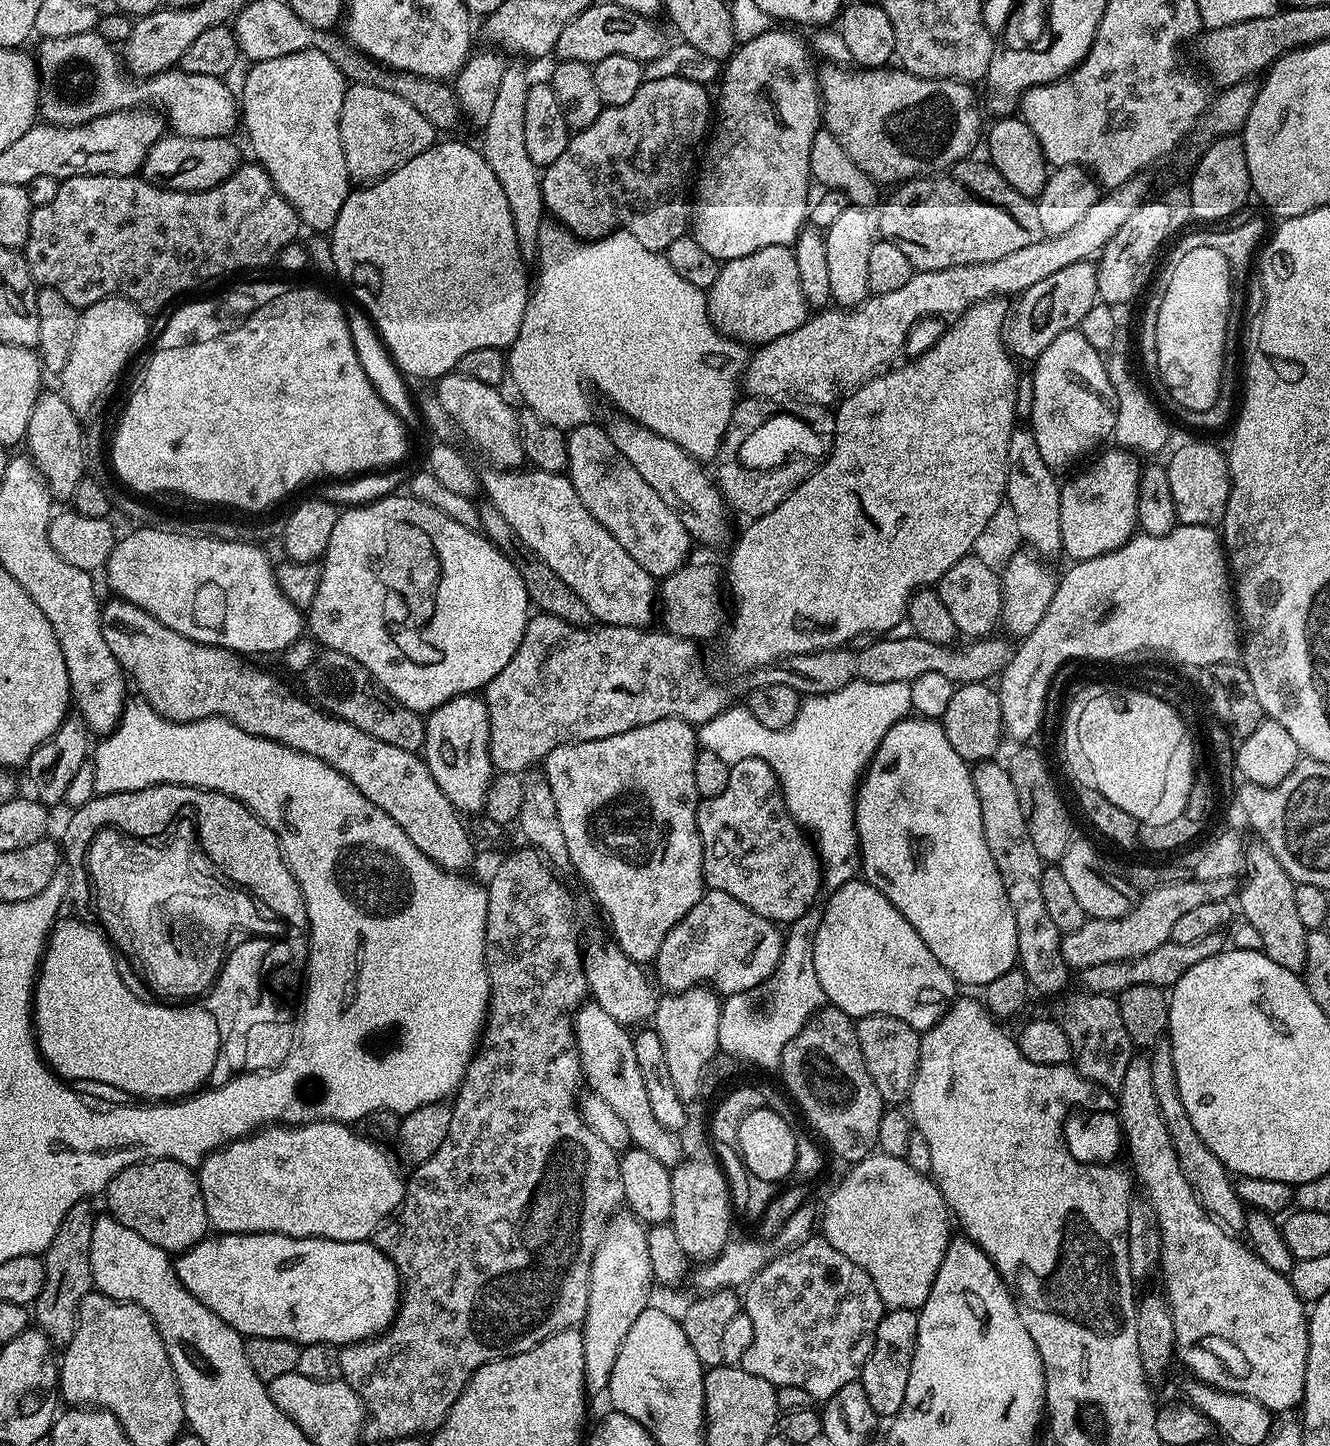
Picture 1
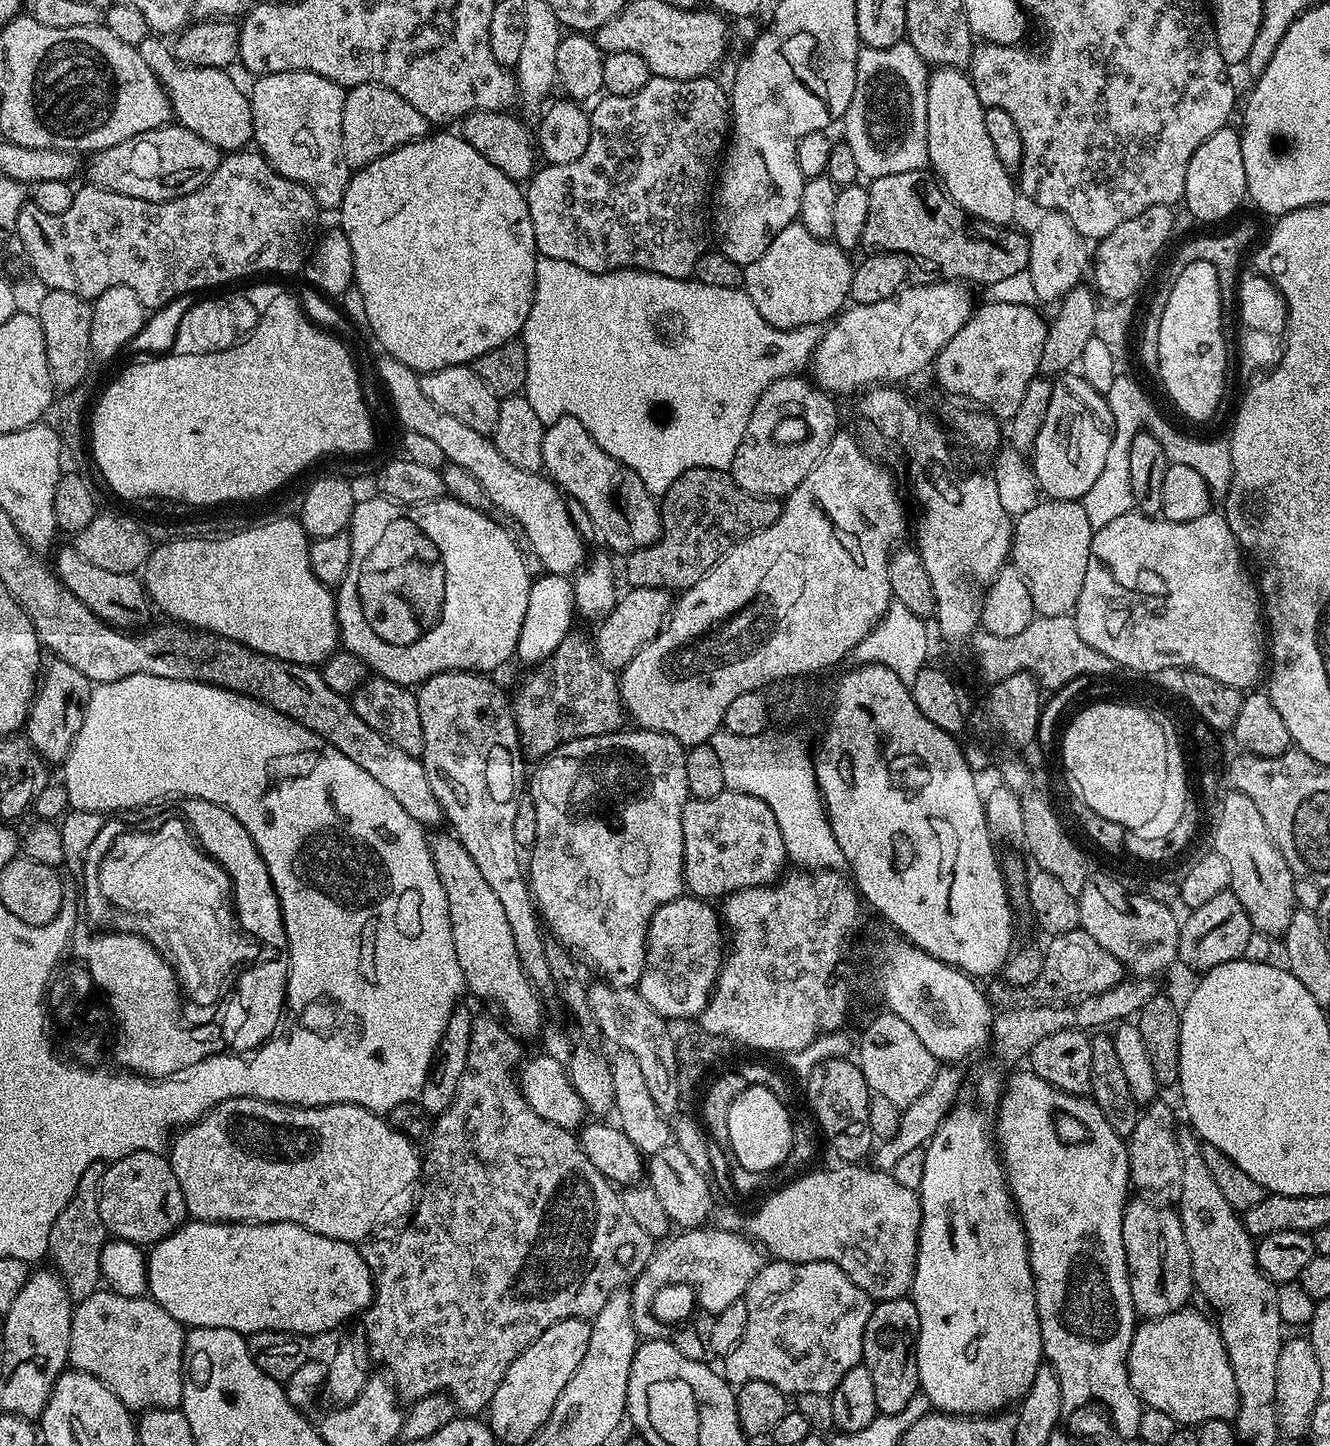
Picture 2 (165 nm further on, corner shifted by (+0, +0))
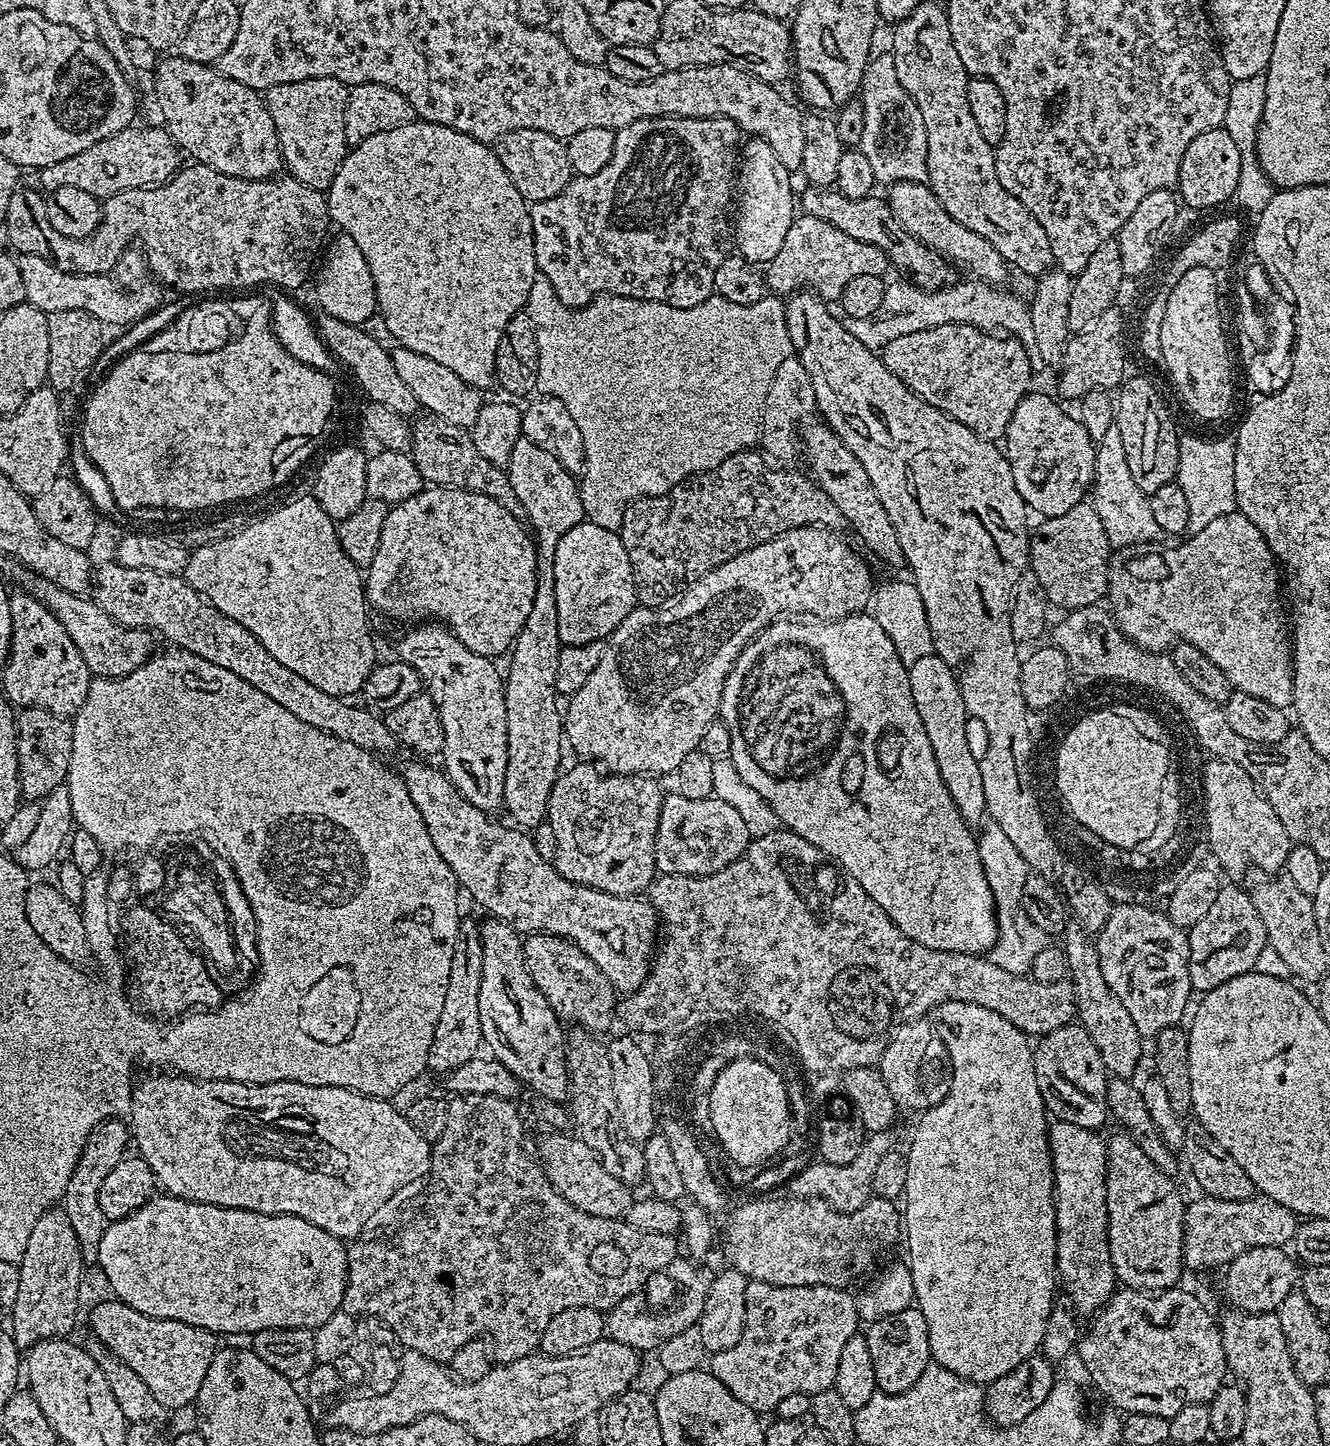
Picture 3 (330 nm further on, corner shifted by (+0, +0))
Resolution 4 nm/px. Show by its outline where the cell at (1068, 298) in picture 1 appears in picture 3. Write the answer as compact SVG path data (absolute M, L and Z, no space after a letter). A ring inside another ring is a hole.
M940 325L905 334L883 347L882 359L890 374L914 390L918 398L993 442L1003 441L1018 402L1033 387L1034 367L1022 342L974 325Z

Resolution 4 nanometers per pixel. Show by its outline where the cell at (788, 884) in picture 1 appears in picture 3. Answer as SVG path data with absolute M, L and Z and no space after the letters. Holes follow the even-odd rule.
M665 795L656 835L656 867L665 876L709 876L734 862L748 849L746 822L734 806L715 798Z

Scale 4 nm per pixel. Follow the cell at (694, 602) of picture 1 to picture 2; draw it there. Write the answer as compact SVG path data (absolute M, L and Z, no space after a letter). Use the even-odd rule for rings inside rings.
M629 587L628 593L621 595L612 607L610 615L599 621L600 629L594 635L596 654L600 661L613 670L623 670L627 664L646 646L646 642L653 640L664 630L664 621L668 619L673 607L673 593L665 588L634 588Z

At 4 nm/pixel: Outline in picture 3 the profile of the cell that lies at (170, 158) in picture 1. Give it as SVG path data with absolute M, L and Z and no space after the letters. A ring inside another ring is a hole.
M164 126L136 127L123 128L118 134L110 134L110 138L102 138L102 142L94 142L94 146L86 146L86 150L73 154L71 158L62 158L62 162L54 162L54 166L39 169L39 187L49 193L62 186L74 186L78 190L86 190L86 194L103 198L122 190L156 188L159 184L167 184L182 167L179 145Z

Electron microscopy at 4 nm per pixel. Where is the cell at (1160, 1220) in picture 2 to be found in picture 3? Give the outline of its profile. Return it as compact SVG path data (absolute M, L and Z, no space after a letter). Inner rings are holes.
M1123 1130L1106 1140L1106 1214L1108 1249L1117 1281L1136 1292L1166 1292L1181 1283L1184 1267L1184 1209L1186 1200L1176 1189L1176 1180L1167 1176Z

